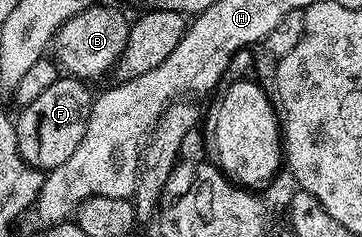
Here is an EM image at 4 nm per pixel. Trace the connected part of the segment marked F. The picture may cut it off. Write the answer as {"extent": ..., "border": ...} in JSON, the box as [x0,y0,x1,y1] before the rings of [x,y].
{"extent":[16,75,93,171],"border":[[[61,75],[51,87],[35,99],[35,103],[24,106],[21,114],[16,114],[17,142],[19,155],[33,169],[48,171],[67,163],[75,152],[75,147],[83,139],[83,131],[87,127],[89,109],[93,106],[93,97],[89,93],[90,86],[84,80],[72,75]]]}

